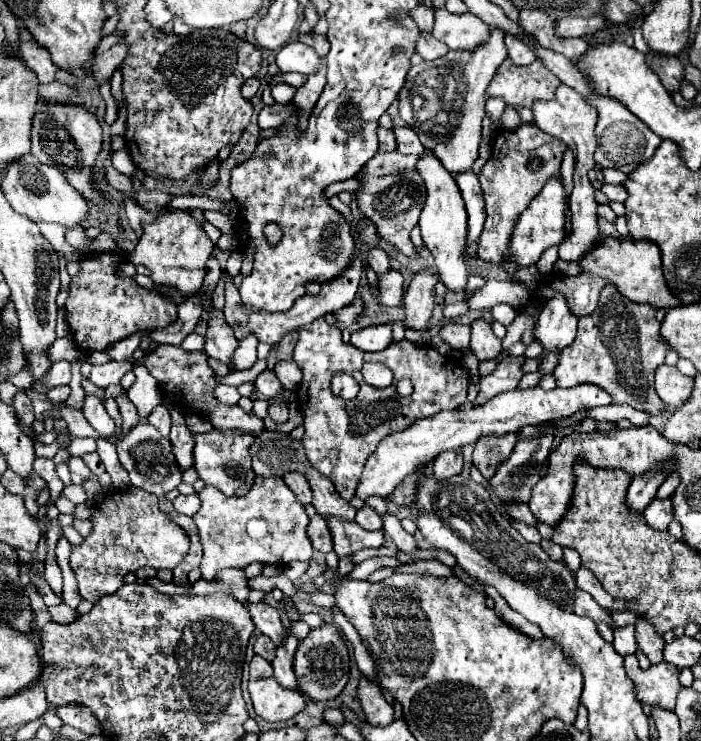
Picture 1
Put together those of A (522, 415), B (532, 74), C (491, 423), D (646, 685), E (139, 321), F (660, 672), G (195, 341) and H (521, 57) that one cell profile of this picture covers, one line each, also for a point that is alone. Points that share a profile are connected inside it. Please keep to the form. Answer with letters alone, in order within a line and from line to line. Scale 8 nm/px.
A C
B
D F
E
G
H

